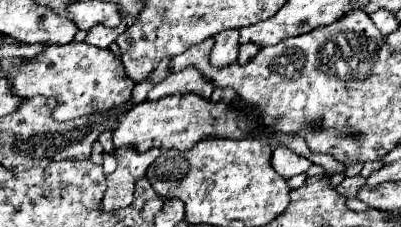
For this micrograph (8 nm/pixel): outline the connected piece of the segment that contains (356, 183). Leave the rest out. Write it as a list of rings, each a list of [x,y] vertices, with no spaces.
[[[357,175],[357,177],[345,177],[343,183],[337,187],[337,191],[339,191],[343,197],[353,199],[353,197],[357,197],[357,193],[359,193],[359,189],[361,189],[363,185],[365,185],[365,179],[363,179],[361,175]]]

